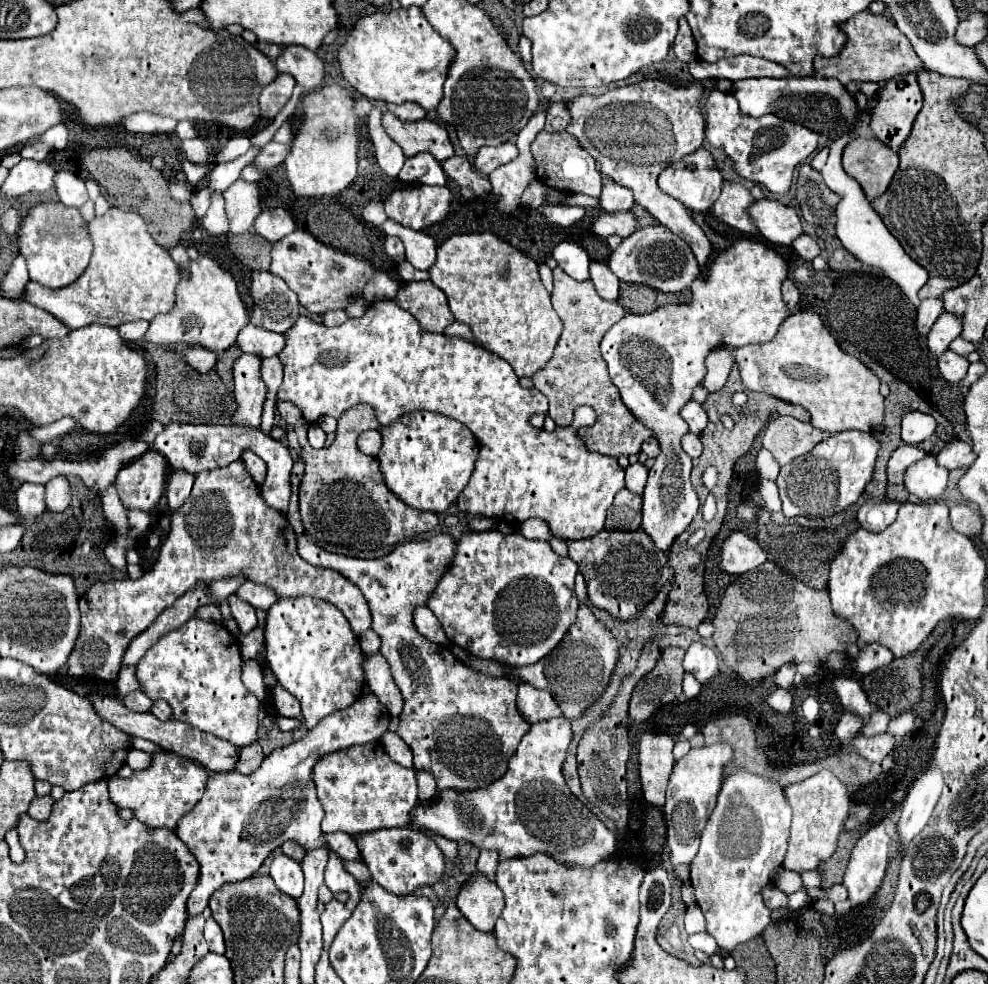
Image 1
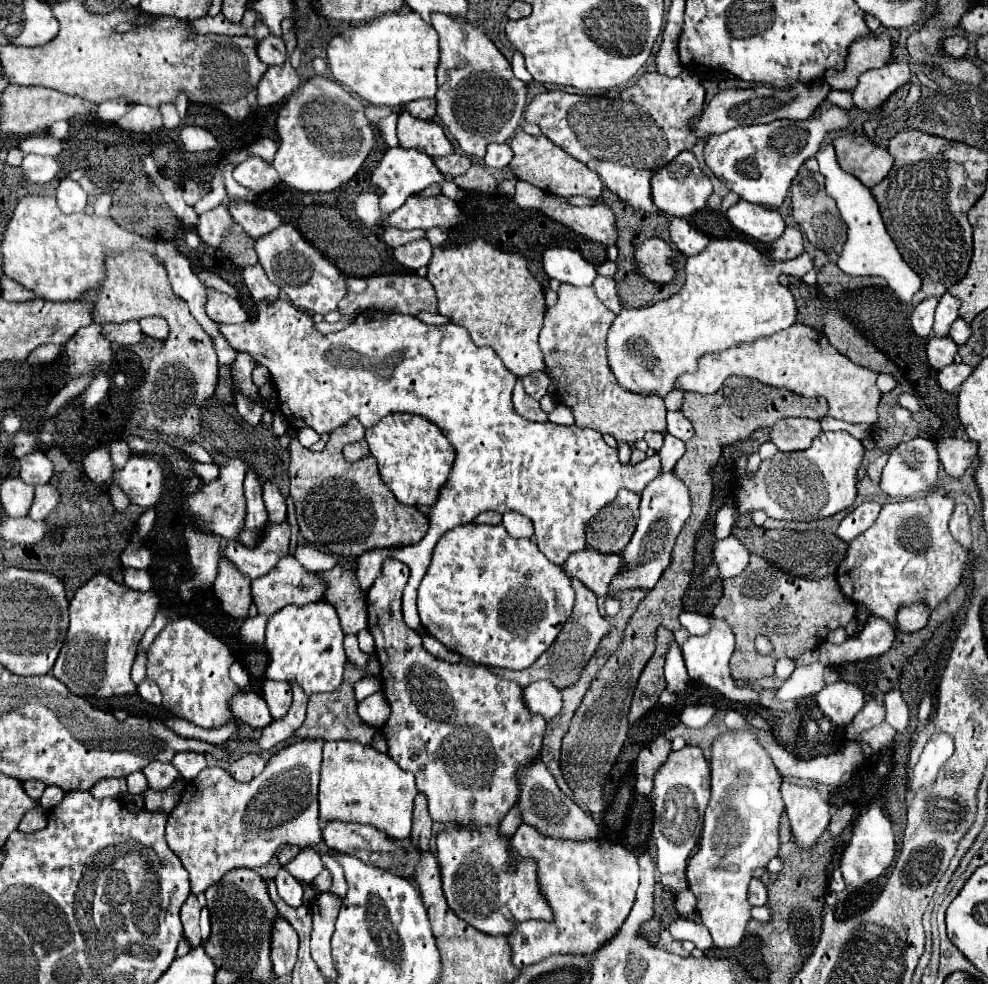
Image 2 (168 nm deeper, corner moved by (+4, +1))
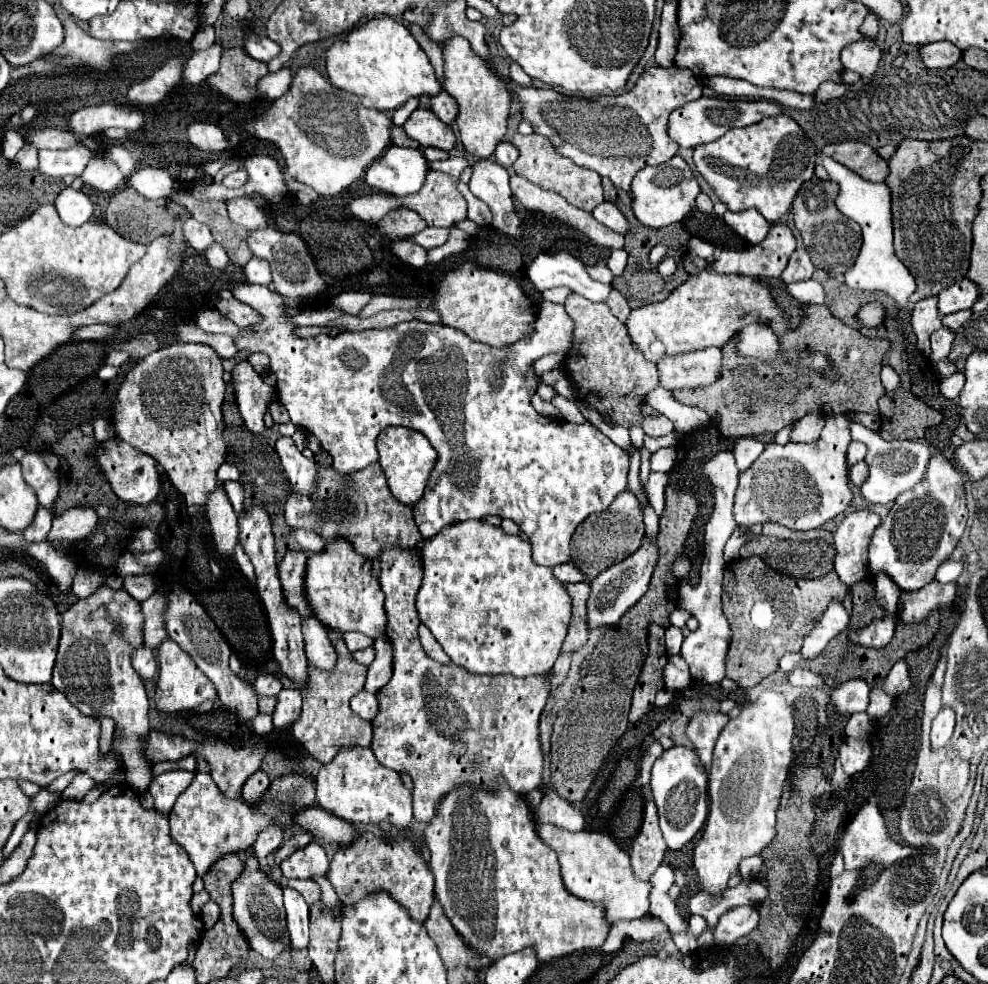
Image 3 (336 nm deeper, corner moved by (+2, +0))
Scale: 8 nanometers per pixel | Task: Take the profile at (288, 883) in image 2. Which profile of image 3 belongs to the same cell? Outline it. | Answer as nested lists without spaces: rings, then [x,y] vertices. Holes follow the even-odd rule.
[[[283,889],[285,909],[287,909],[287,931],[293,949],[303,949],[309,945],[309,909],[305,899],[293,891]]]

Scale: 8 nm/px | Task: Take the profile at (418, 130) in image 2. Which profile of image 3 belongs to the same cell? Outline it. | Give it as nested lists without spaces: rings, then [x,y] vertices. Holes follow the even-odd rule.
[[[415,109],[405,121],[403,129],[411,139],[419,141],[421,147],[437,147],[443,151],[451,151],[455,147],[453,129],[443,123],[431,109]]]

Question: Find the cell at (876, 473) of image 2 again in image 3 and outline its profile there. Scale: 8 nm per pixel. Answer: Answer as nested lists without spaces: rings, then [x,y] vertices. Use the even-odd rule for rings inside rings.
[[[859,461],[859,463],[851,465],[851,467],[849,467],[849,483],[859,487],[859,485],[865,481],[867,473],[869,473],[869,471],[867,471],[867,465],[865,465],[865,461]]]

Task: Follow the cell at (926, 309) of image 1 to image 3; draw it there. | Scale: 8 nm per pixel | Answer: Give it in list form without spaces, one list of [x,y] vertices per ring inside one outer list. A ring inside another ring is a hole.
[[[925,297],[915,303],[913,317],[911,317],[913,331],[917,335],[917,349],[931,359],[929,335],[941,327],[941,313],[937,311],[937,297]]]

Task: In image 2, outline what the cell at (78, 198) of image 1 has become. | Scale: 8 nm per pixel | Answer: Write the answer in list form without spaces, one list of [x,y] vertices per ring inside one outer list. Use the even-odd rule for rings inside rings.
[[[63,178],[57,188],[57,204],[67,214],[83,212],[85,204],[87,204],[87,194],[83,192],[83,188],[77,182],[73,182],[71,178]]]

